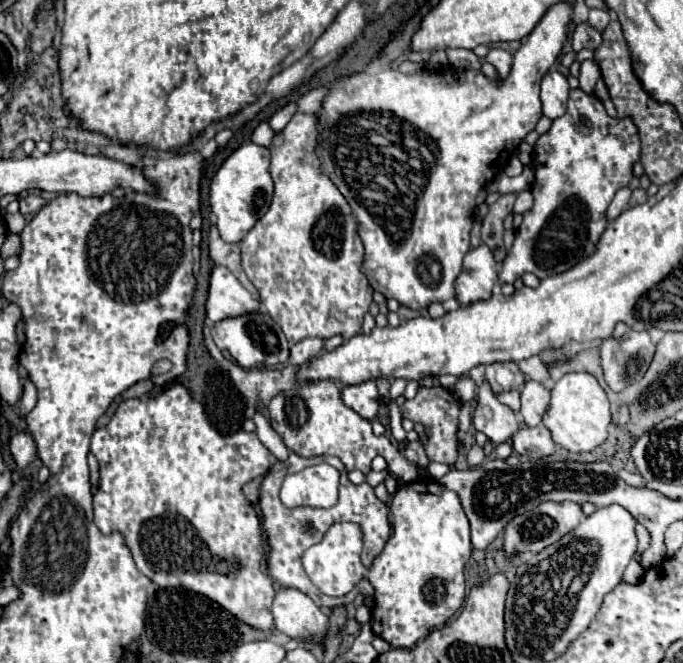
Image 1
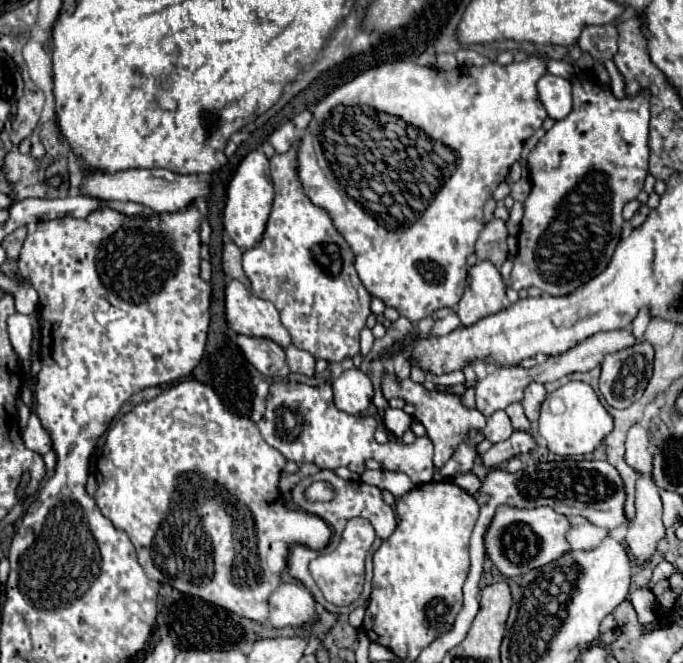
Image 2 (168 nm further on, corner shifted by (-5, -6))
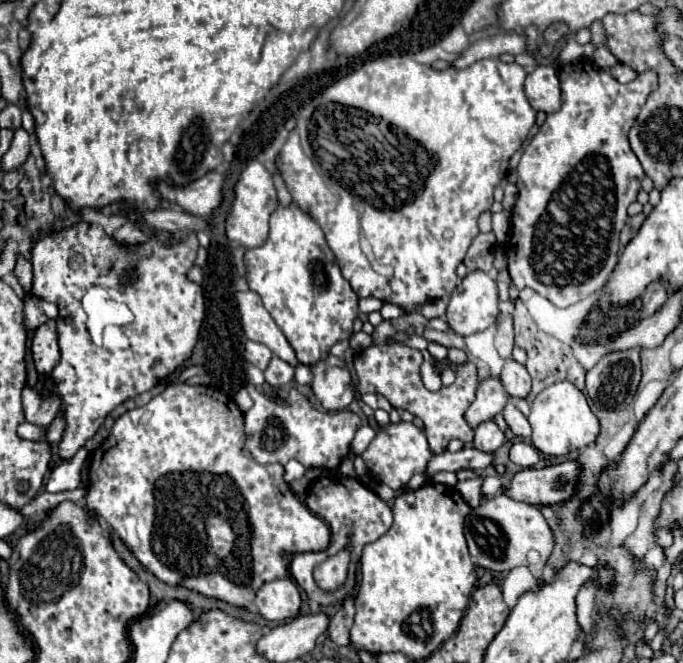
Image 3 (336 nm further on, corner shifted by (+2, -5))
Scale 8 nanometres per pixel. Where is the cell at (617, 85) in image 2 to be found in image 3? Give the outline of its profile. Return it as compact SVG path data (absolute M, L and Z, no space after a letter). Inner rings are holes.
M617 65L617 67L611 69L611 73L613 73L613 77L615 77L619 83L629 83L629 81L633 81L633 79L637 77L637 71L633 71L633 69L627 67L627 65Z

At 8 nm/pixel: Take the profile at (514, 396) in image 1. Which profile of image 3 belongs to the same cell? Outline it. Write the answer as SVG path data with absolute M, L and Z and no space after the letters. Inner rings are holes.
M507 405L507 407L505 407L503 417L505 417L509 429L511 429L517 437L523 437L523 439L529 439L529 437L531 437L531 425L529 425L527 417L525 417L521 411L517 411L513 405Z

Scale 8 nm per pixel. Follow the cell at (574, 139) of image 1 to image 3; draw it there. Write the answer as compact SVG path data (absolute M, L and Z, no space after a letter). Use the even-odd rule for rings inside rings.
M583 61L583 63L561 63L559 65L559 81L561 81L561 109L555 111L555 113L549 113L545 123L539 127L539 133L529 141L529 145L525 147L523 151L523 157L517 165L517 187L519 187L519 197L517 197L517 203L511 211L511 239L507 243L507 259L509 259L509 275L511 275L511 281L517 289L525 289L525 287L531 287L533 291L537 291L539 295L547 297L553 305L557 307L569 307L597 291L601 291L609 279L609 275L613 273L615 265L617 265L617 253L621 249L619 245L619 233L627 221L627 207L631 203L637 201L637 193L639 193L639 185L641 185L641 179L643 179L643 167L639 165L639 159L635 157L635 153L631 151L629 147L629 141L627 141L627 133L633 125L633 121L637 119L645 99L649 97L651 91L657 89L657 73L655 71L645 71L645 73L639 73L639 77L631 83L619 83L615 81L615 77L611 77L611 73L607 69L599 69L595 67L591 61Z

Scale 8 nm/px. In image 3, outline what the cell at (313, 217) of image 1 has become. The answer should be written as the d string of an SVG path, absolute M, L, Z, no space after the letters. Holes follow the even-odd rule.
M297 205L289 207L277 207L269 219L269 239L255 249L249 249L245 253L245 265L247 265L247 283L249 289L259 293L263 299L265 309L271 313L275 323L285 333L287 341L297 353L297 359L301 363L315 363L321 357L329 353L329 349L343 339L349 339L353 333L353 319L357 317L357 293L351 289L351 285L343 279L335 257L325 241L325 235L321 227L303 213Z

